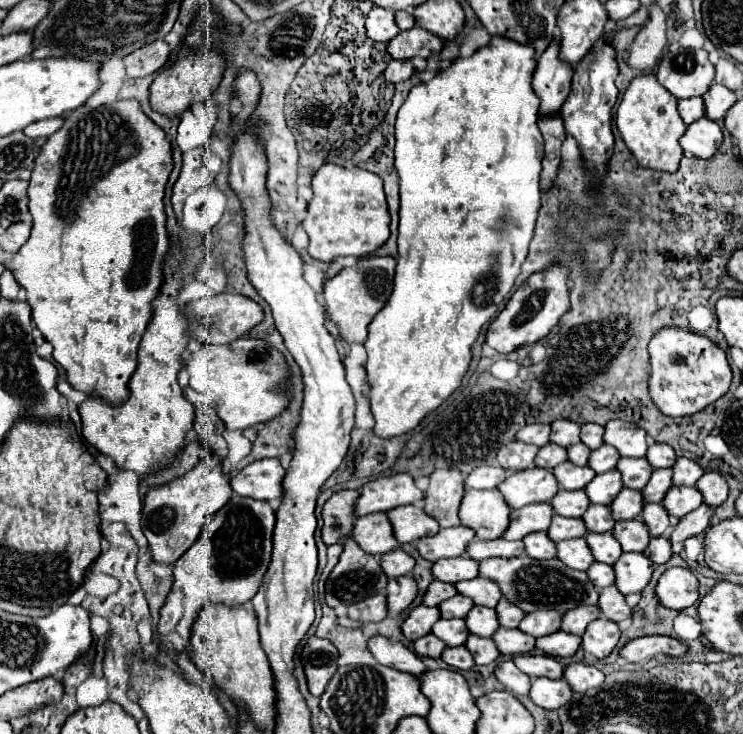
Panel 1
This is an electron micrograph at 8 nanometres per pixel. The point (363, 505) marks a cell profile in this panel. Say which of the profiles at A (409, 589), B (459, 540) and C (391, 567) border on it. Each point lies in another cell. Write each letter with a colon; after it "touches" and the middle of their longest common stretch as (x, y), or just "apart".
A: apart
B: apart
C: apart

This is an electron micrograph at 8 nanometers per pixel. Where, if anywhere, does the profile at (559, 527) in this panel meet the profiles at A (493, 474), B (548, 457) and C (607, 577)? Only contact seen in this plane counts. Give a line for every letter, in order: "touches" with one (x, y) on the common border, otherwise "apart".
A: apart
B: apart
C: apart

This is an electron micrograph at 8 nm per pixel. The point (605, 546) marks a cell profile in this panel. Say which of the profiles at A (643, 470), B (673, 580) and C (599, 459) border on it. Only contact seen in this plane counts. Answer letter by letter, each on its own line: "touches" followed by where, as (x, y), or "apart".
A: apart
B: apart
C: apart

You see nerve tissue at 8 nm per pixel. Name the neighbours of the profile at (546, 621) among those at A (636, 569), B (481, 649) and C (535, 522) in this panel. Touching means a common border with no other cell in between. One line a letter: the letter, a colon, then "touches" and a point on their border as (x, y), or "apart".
A: apart
B: apart
C: apart

